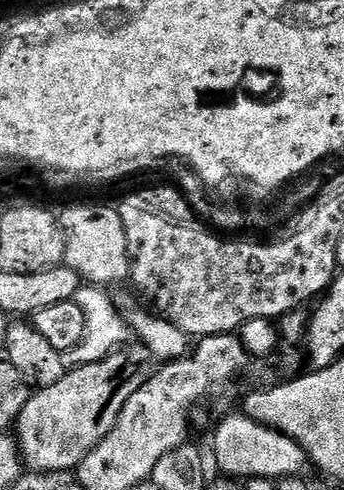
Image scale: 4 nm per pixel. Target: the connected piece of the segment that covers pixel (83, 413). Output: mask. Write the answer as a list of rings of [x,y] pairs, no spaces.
[[[130,344],[119,348],[106,358],[98,362],[73,367],[56,384],[41,387],[37,392],[31,393],[28,404],[16,419],[16,441],[22,456],[22,461],[31,471],[40,470],[68,470],[73,471],[108,436],[128,400],[140,392],[145,382],[154,377],[156,359],[148,352],[148,348],[141,344]]]

